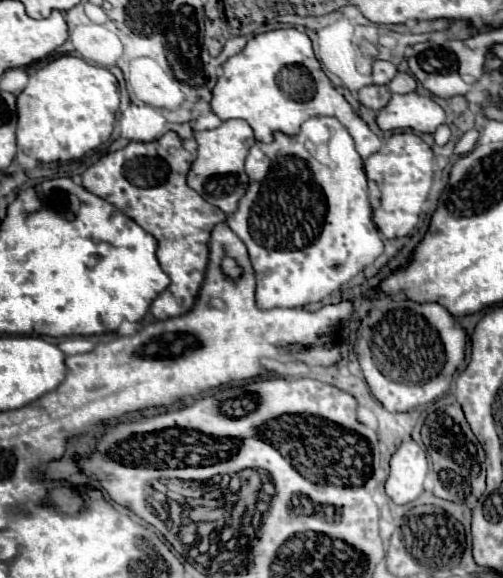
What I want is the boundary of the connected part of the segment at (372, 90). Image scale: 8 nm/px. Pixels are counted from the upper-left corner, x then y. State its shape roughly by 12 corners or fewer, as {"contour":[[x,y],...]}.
{"contour":[[384,85],[358,91],[358,101],[368,109],[382,109],[390,101]]}

